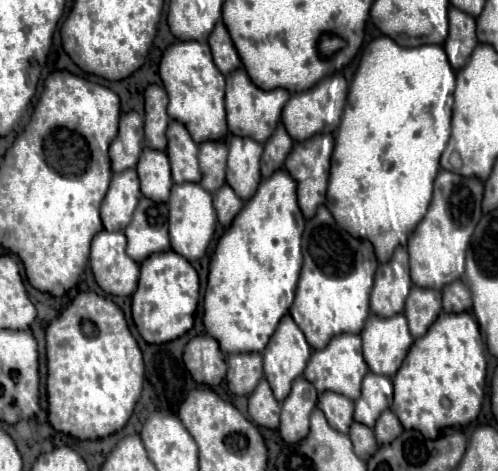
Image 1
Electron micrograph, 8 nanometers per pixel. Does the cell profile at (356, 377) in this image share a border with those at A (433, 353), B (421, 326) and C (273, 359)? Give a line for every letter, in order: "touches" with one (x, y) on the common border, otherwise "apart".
A: apart
B: apart
C: touches (307, 362)

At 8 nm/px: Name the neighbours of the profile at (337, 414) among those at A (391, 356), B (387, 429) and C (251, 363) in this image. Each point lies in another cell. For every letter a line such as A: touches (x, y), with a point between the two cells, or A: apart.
A: apart
B: apart
C: apart

